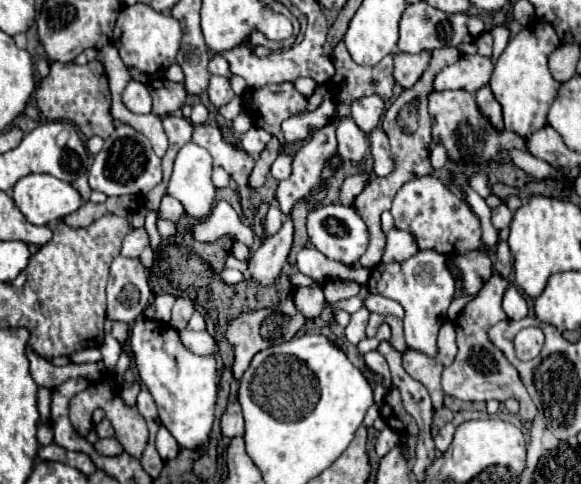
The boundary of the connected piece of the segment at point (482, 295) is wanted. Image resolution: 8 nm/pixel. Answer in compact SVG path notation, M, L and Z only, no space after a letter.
M493 275L477 293L477 297L463 309L463 327L455 323L455 331L457 331L457 345L463 349L457 353L455 363L449 365L443 371L441 377L441 385L443 391L447 395L453 395L461 401L489 401L489 399L497 399L497 401L505 401L509 397L515 397L521 405L521 419L523 421L533 421L533 417L537 415L537 407L531 401L527 389L523 387L517 369L503 357L503 353L499 353L499 349L495 349L489 339L487 339L487 331L493 327L493 323L505 319L505 311L501 307L503 295L507 291L507 287L511 285L511 281L507 281L501 275Z

